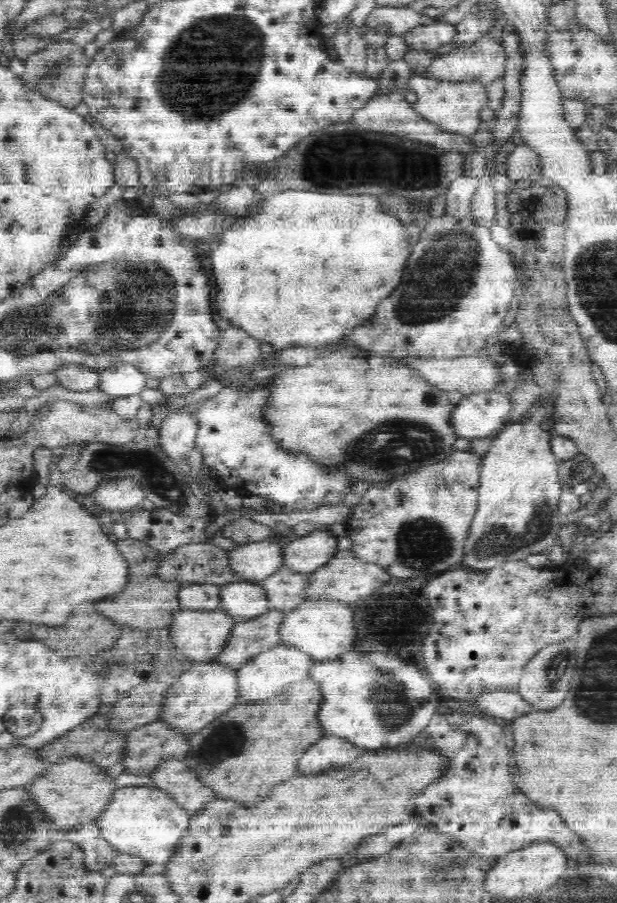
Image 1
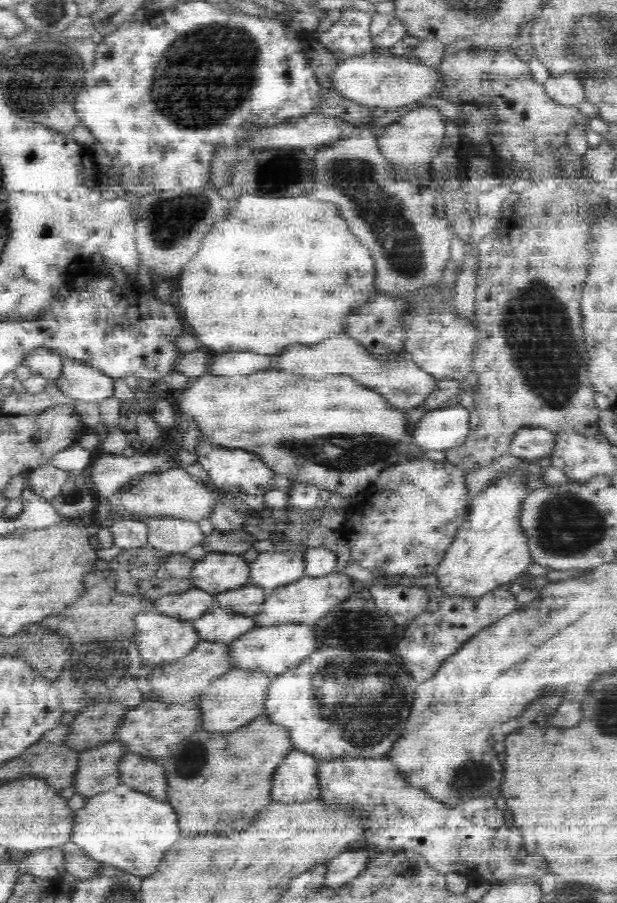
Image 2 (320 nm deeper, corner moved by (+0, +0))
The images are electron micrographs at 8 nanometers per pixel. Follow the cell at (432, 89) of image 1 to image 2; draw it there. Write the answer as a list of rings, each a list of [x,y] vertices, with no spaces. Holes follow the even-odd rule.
[[[418,105],[406,112],[398,121],[389,124],[377,140],[381,151],[396,166],[396,176],[404,181],[414,182],[414,178],[418,178],[419,170],[413,167],[416,164],[431,162],[432,158],[437,156],[442,150],[444,134],[446,134],[446,116],[442,110],[434,106]]]

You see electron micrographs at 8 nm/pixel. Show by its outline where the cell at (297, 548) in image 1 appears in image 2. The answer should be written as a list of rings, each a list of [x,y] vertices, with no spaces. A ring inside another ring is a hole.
[[[307,550],[266,551],[252,562],[249,584],[261,584],[271,593],[282,585],[296,582],[305,575]]]

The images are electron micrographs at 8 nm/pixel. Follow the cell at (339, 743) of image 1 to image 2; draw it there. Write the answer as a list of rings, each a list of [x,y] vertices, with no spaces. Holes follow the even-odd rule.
[[[294,749],[277,768],[272,800],[312,800],[321,796],[320,768],[325,760]]]

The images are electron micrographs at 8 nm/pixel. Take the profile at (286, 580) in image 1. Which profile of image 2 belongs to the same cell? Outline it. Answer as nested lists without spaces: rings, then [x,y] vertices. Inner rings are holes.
[[[248,584],[242,588],[217,594],[217,605],[228,604],[234,612],[257,616],[263,611],[270,592],[261,584]]]

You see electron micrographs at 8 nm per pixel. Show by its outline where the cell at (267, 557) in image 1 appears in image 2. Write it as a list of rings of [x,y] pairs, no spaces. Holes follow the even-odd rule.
[[[209,552],[193,568],[195,586],[212,593],[225,593],[249,584],[252,562],[243,555]]]

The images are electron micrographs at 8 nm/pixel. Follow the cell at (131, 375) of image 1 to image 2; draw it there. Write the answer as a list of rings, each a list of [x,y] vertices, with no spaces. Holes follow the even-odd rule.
[[[65,359],[65,364],[66,376],[56,385],[66,395],[87,403],[114,397],[114,378],[72,359]]]

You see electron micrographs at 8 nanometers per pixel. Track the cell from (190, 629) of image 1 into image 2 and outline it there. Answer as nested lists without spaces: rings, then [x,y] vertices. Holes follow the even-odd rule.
[[[155,610],[141,612],[137,616],[137,641],[142,656],[150,662],[163,664],[180,660],[193,651],[201,642],[201,633],[197,631],[194,621],[182,620],[182,618],[160,613]]]

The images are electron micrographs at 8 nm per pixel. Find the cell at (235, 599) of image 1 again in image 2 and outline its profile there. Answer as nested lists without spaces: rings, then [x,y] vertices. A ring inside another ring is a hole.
[[[217,605],[194,621],[201,640],[220,640],[222,642],[238,640],[246,632],[256,628],[257,616],[246,616],[234,612],[226,605]]]

